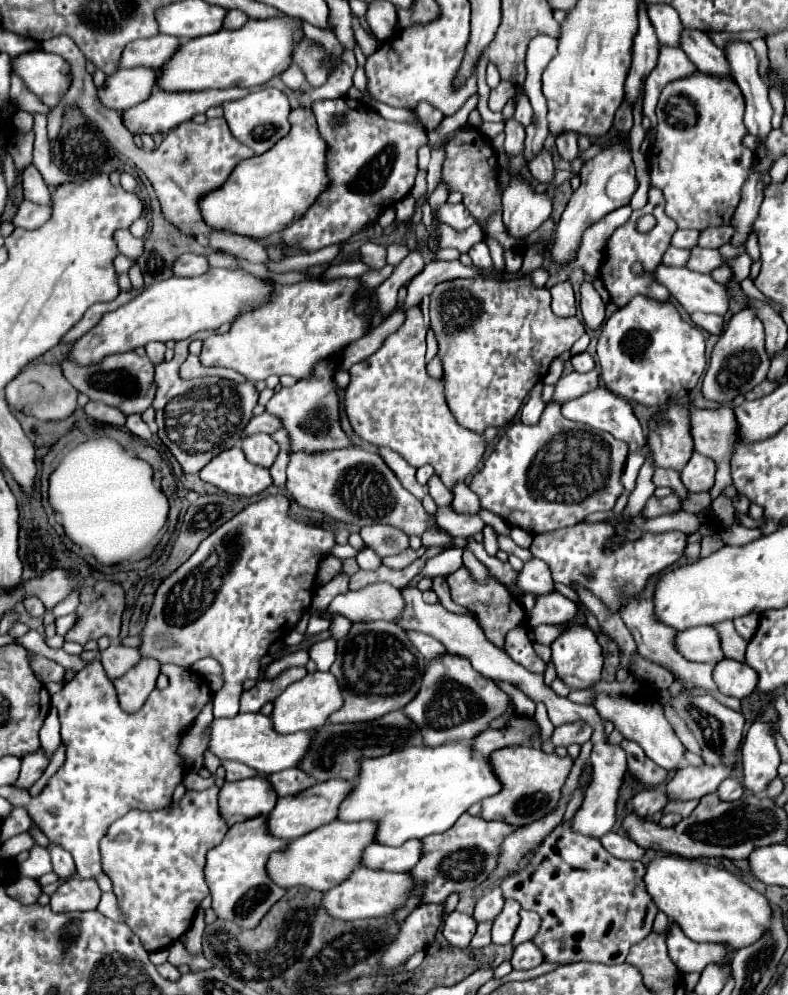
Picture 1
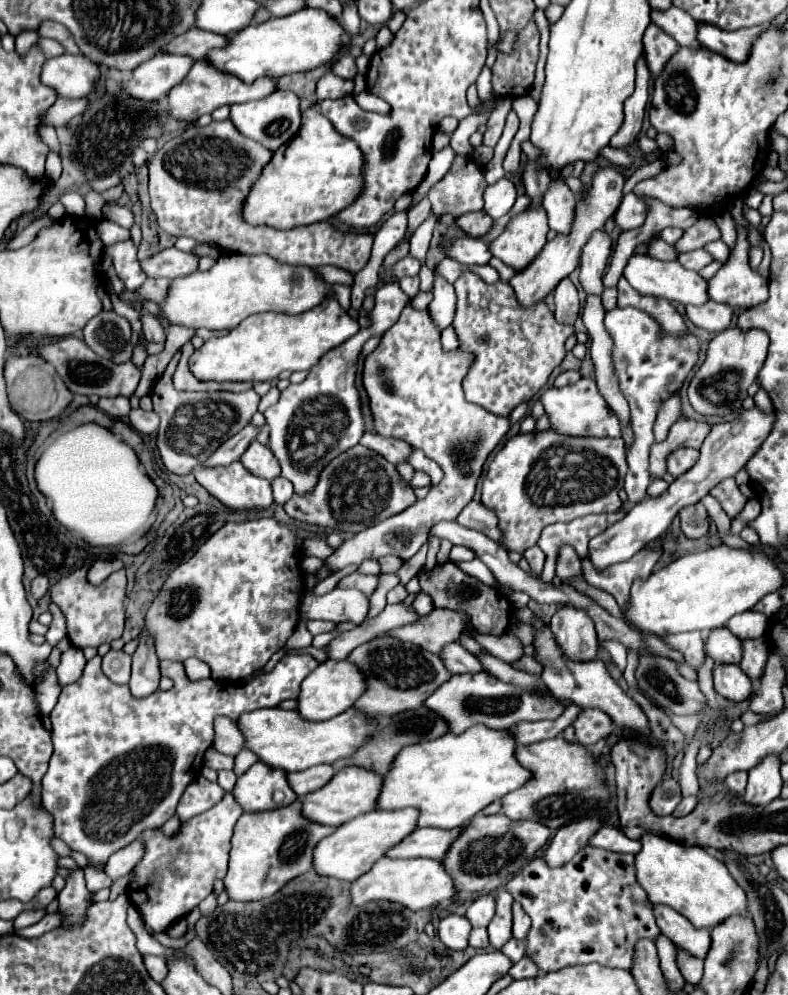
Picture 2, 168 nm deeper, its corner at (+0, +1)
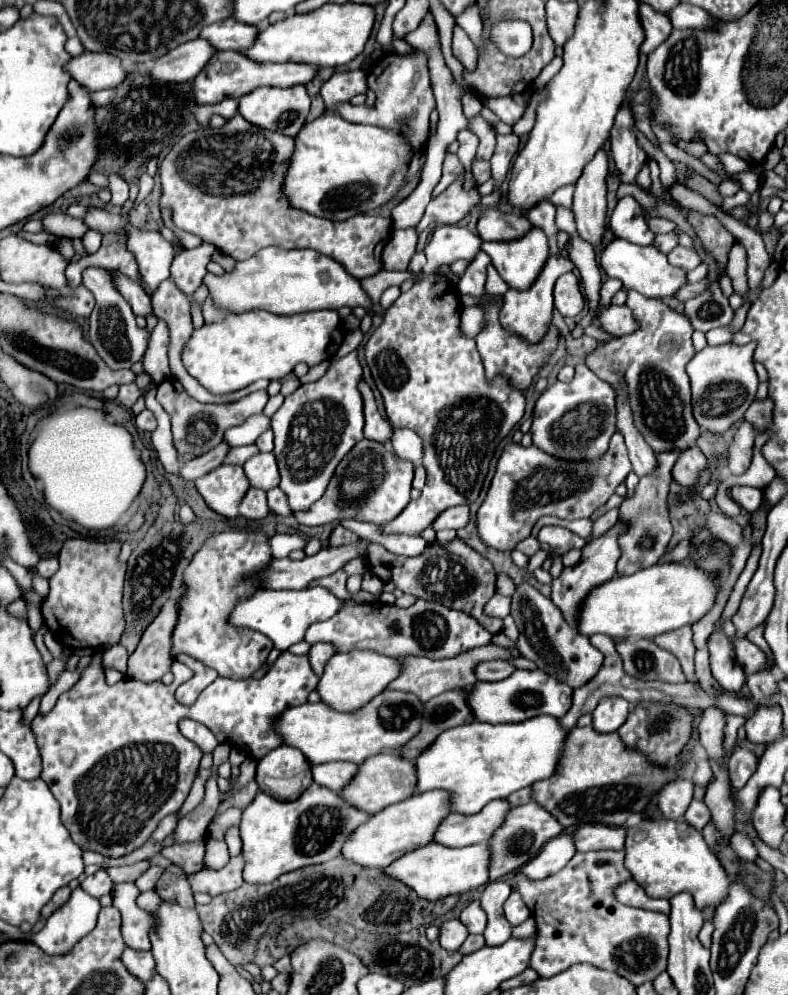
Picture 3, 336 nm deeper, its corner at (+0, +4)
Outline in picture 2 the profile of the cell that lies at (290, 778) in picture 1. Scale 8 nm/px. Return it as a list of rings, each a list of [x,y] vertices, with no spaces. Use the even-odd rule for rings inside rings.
[[[316,765],[306,771],[286,773],[286,779],[296,795],[306,795],[306,793],[312,793],[312,791],[324,787],[332,779],[332,775],[334,775],[332,765]]]

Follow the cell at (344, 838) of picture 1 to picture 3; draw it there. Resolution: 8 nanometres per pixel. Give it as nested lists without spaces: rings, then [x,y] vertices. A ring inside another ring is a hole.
[[[430,790],[384,808],[352,834],[352,838],[342,848],[342,856],[358,862],[360,866],[390,866],[390,862],[398,860],[402,854],[408,854],[410,850],[426,846],[426,842],[434,840],[434,830],[438,830],[438,822],[442,822],[442,818],[450,814],[444,802],[446,790]]]

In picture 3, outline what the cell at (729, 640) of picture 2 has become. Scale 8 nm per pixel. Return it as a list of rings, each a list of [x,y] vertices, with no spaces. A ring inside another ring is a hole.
[[[746,638],[734,640],[734,648],[736,648],[736,660],[742,666],[746,676],[754,674],[754,670],[762,670],[762,666],[766,666],[766,670],[770,670],[770,662],[768,662],[766,654],[758,646],[754,646],[750,640],[746,640]]]

